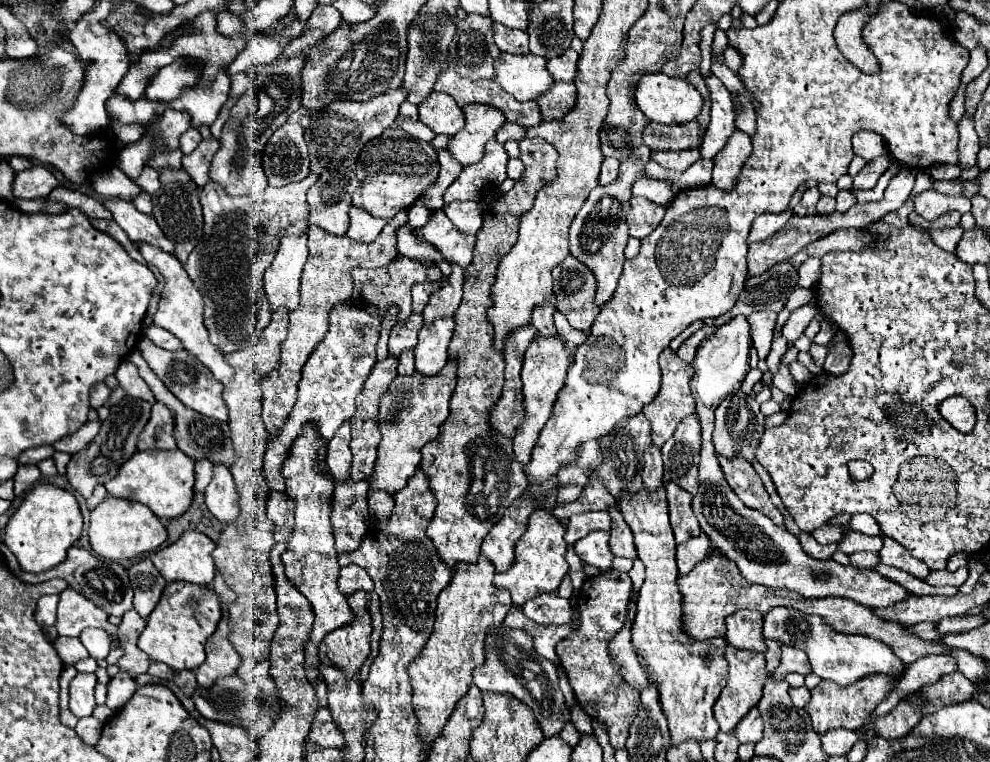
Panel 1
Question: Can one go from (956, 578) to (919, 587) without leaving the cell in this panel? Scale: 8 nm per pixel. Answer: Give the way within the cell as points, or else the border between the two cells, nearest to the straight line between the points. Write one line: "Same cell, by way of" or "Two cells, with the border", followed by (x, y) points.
Two cells, with the border (923, 579), (923, 581), (926, 581), (927, 585), (933, 587), (951, 586), (956, 587), (957, 589)

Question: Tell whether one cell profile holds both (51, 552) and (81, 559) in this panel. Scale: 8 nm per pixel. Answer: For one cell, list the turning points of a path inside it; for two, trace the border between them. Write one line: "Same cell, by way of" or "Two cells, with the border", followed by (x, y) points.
Two cells, with the border (21, 571), (40, 573), (51, 570), (58, 566), (58, 564), (66, 561), (68, 550), (76, 544)

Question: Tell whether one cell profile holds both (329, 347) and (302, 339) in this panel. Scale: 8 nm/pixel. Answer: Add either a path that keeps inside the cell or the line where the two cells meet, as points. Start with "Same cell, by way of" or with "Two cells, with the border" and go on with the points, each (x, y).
Two cells, with the border (297, 395), (303, 367), (306, 365), (310, 354), (314, 353), (314, 350), (322, 342), (329, 330), (330, 312), (339, 303), (347, 303)

